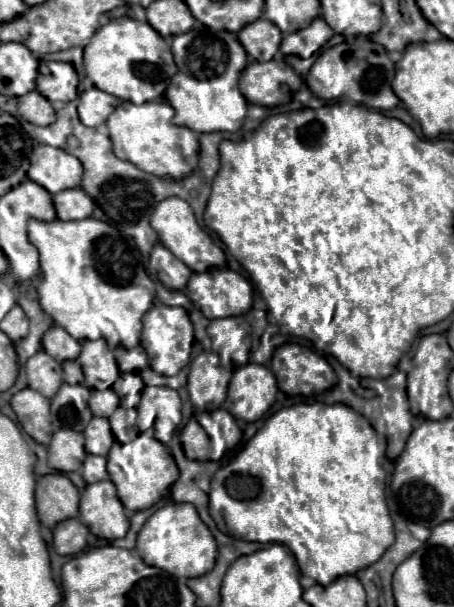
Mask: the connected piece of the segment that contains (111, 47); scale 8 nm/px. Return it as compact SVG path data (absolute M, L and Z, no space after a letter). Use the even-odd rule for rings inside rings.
M129 16L115 18L101 26L85 46L83 60L87 78L97 88L133 104L161 100L169 80L177 72L169 44L147 22L139 22Z

